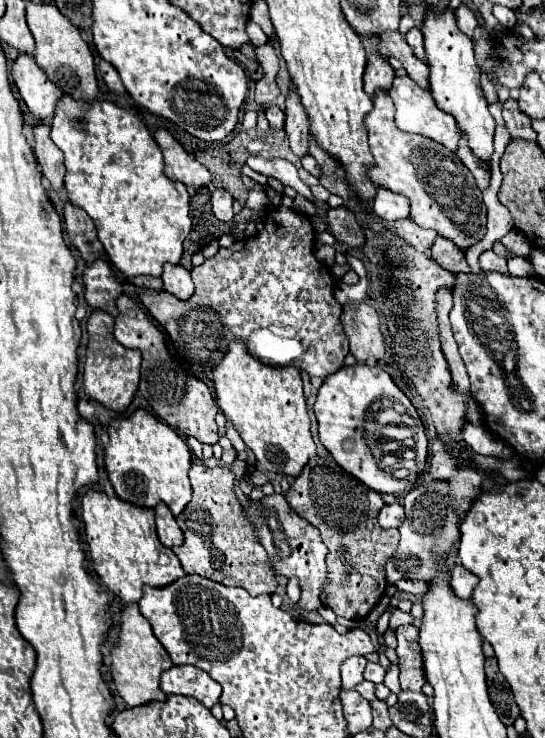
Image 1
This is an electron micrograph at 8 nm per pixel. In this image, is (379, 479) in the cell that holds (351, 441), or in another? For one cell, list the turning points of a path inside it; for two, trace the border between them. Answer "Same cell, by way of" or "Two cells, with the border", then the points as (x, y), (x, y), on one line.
Same cell, by way of (370, 467)

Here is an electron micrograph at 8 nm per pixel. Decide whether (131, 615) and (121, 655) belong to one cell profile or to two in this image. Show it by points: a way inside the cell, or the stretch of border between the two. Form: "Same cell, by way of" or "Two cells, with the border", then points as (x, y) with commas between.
Same cell, by way of (125, 635)

